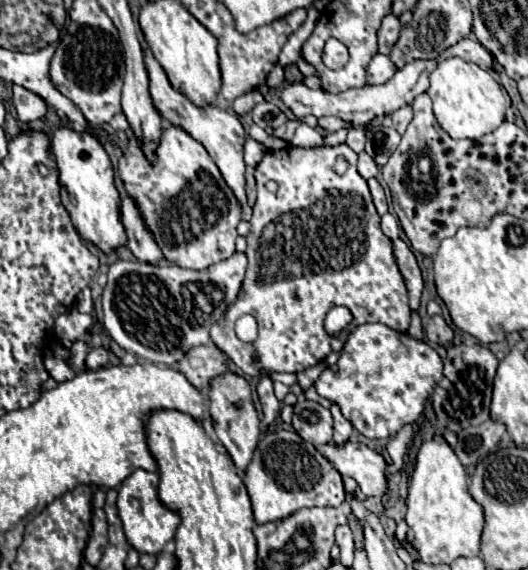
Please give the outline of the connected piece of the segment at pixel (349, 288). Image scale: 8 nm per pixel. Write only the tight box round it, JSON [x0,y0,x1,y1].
[211,143,411,378]

